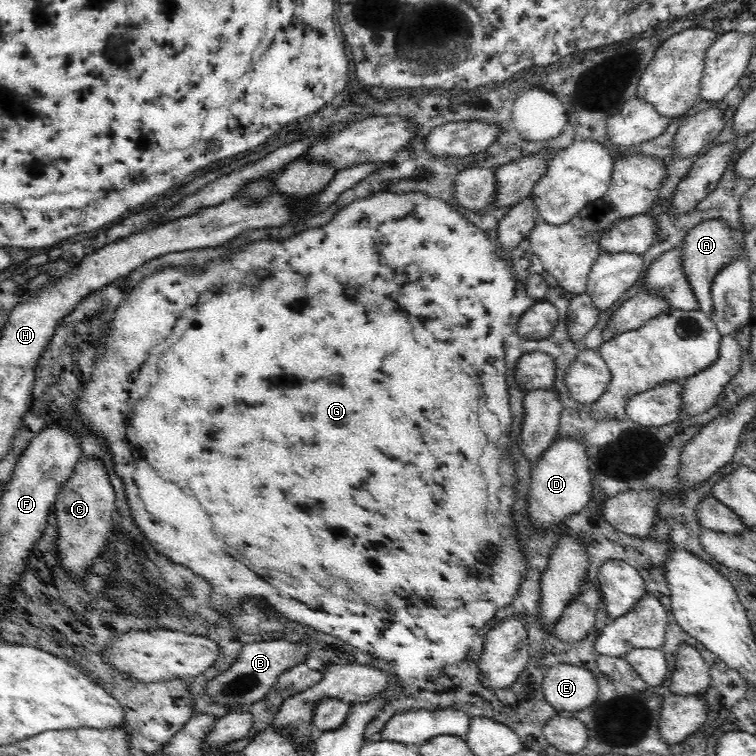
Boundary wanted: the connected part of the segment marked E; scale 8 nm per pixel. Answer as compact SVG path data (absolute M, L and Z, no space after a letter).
M557 663L543 678L543 695L558 711L573 713L590 707L599 693L599 682L586 668Z

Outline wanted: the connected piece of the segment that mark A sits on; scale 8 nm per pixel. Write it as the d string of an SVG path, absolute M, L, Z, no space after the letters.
M707 220L700 222L688 231L688 234L684 236L684 240L680 242L680 253L682 253L682 269L684 269L684 275L688 280L688 285L696 297L698 308L705 313L709 313L712 308L712 297L710 296L710 284L716 276L716 272L732 260L732 256L736 256L736 251L740 246L741 250L745 250L743 246L741 236L734 236L734 229L732 229L729 223L724 223L723 220Z

